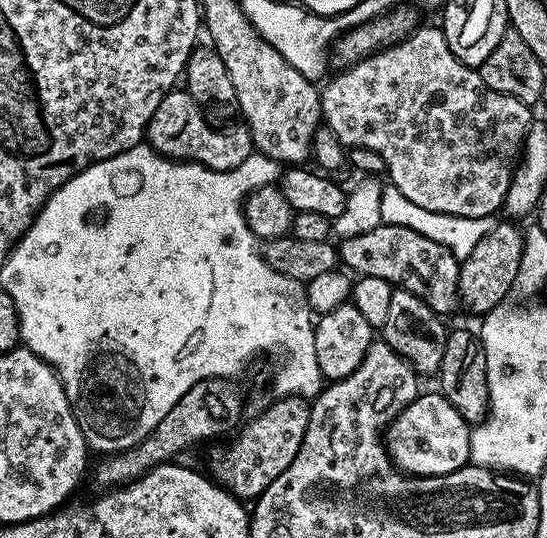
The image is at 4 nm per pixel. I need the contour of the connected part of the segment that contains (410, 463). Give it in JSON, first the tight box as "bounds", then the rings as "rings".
{"bounds":[383,392,470,479],"rings":[[[439,392],[418,393],[416,400],[407,404],[403,412],[389,423],[383,441],[389,451],[389,459],[398,471],[425,479],[427,476],[443,476],[470,465],[470,423]]]}

